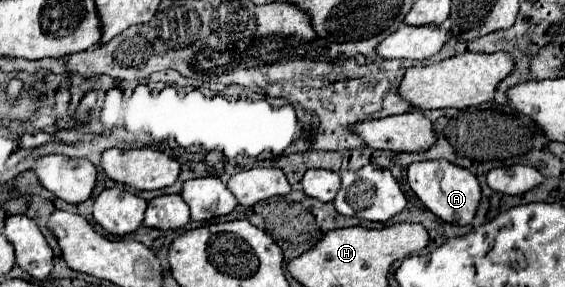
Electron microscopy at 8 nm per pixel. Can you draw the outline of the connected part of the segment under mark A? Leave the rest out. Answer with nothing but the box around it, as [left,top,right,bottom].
[407,159,481,225]

